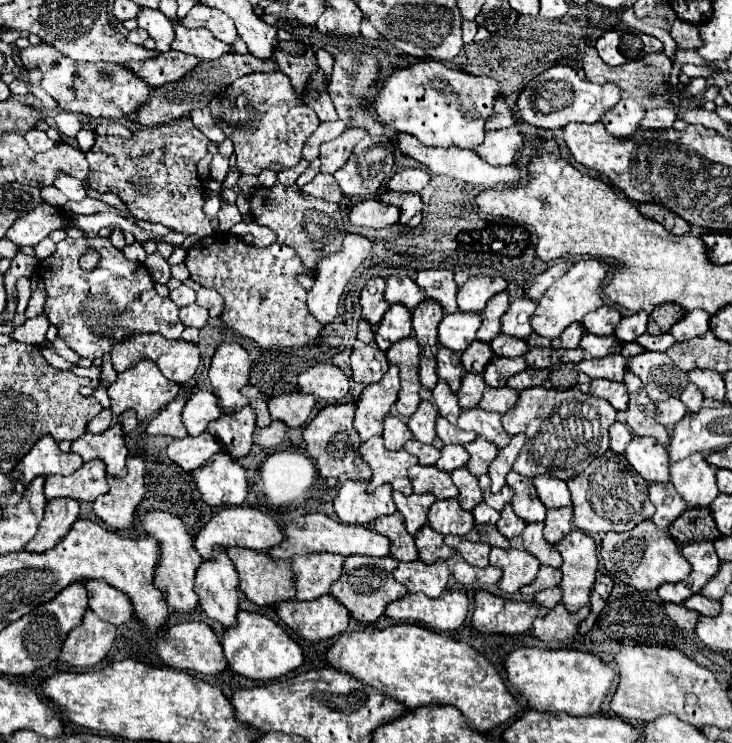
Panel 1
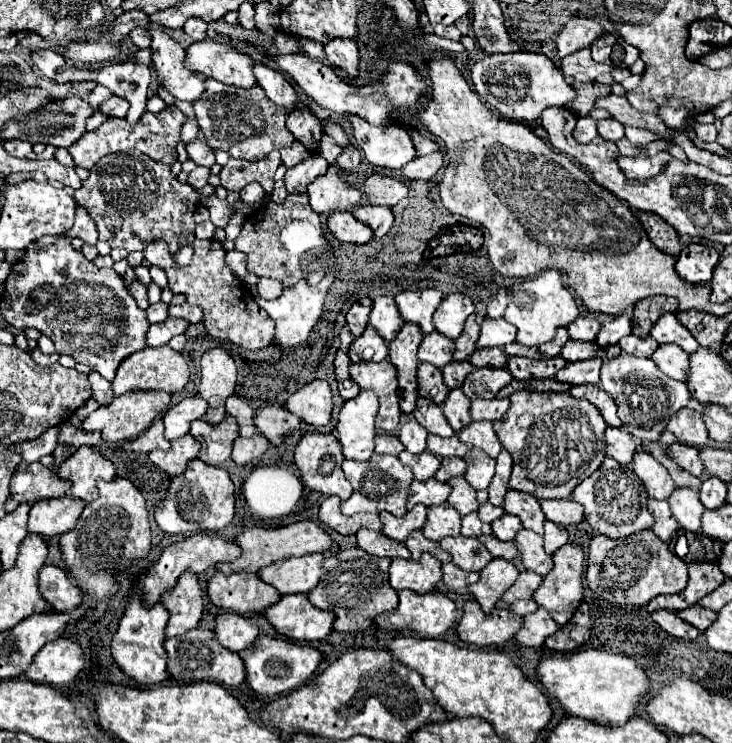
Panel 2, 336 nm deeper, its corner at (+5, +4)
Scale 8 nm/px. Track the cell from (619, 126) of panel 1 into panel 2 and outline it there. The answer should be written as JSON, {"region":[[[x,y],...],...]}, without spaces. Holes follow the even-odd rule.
{"region":[[[579,118],[573,136],[575,136],[575,140],[579,140],[579,144],[591,142],[597,136],[597,120],[593,120],[593,118]]]}

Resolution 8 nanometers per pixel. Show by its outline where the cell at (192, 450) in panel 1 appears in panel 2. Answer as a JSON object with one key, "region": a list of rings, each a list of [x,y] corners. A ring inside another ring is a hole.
{"region":[[[185,434],[181,438],[175,438],[167,452],[153,450],[149,458],[155,466],[159,466],[169,476],[179,476],[181,472],[185,472],[187,462],[193,460],[199,450],[201,450],[201,444],[191,434]]]}

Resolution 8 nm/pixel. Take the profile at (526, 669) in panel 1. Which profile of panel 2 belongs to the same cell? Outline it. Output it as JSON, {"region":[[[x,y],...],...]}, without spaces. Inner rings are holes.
{"region":[[[579,650],[569,656],[553,656],[541,660],[537,668],[539,680],[561,702],[571,716],[579,716],[605,726],[623,726],[635,716],[641,698],[649,692],[651,678],[633,658],[623,654],[607,654],[599,650]]]}

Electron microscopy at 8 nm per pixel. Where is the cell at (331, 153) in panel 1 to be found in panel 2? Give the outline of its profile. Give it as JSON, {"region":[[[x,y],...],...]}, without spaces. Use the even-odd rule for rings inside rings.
{"region":[[[309,154],[301,164],[285,172],[285,188],[289,194],[303,194],[307,186],[327,172],[327,162],[319,154]]]}

